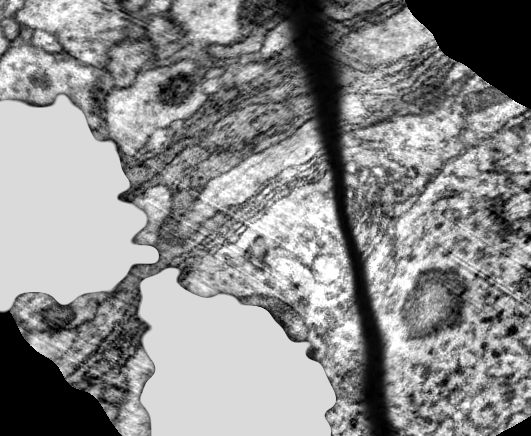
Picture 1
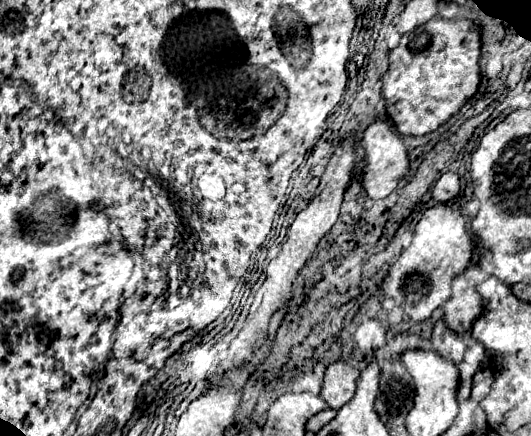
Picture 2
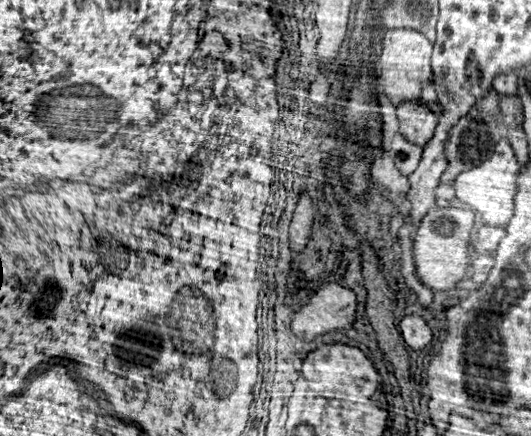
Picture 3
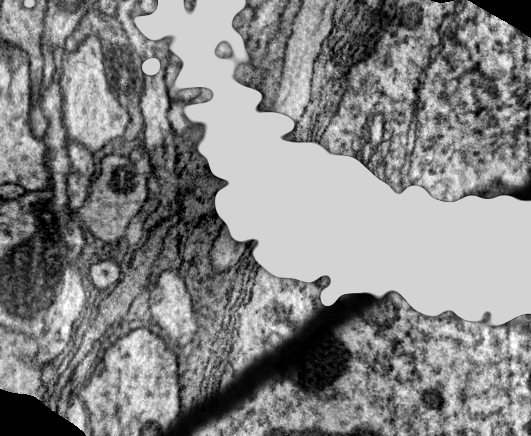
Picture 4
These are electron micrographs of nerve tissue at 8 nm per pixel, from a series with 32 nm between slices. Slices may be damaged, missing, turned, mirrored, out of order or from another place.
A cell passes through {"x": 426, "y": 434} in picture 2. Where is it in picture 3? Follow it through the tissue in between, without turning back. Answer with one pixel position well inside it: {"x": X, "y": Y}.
{"x": 489, "y": 191}

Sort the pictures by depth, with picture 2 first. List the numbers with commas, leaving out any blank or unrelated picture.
2, 1, 4, 3

